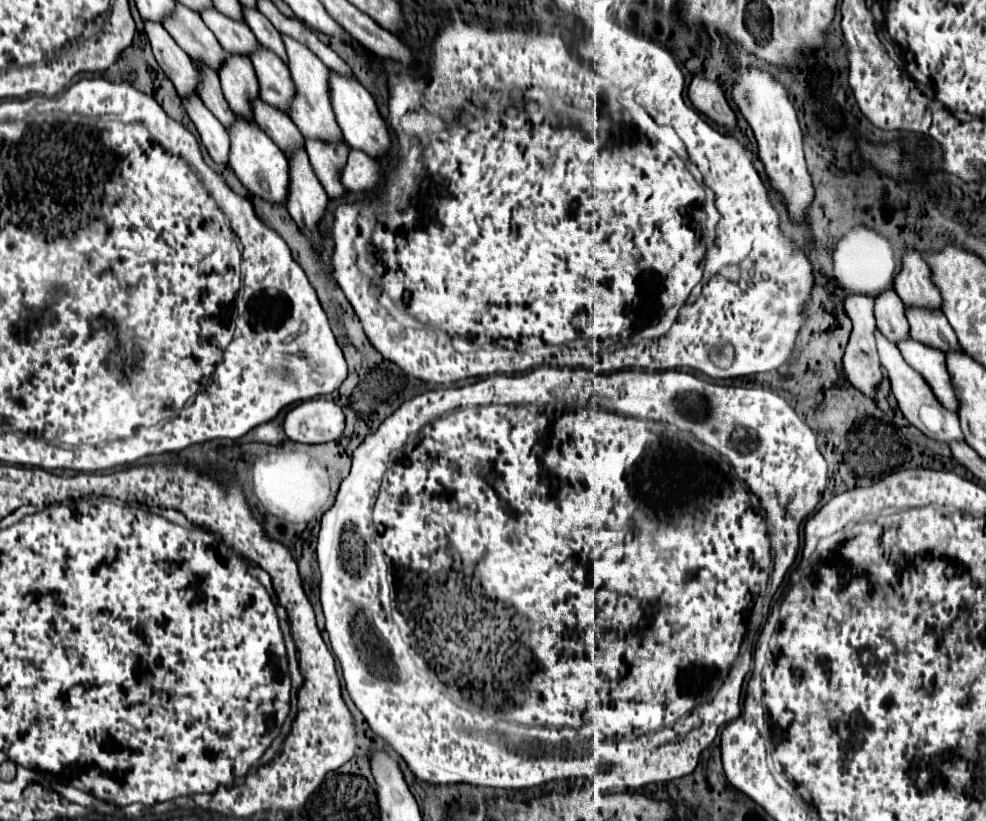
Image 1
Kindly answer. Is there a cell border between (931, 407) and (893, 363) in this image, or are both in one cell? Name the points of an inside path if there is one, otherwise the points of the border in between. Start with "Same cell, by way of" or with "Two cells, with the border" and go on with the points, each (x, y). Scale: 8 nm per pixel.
Same cell, by way of (906, 390)

